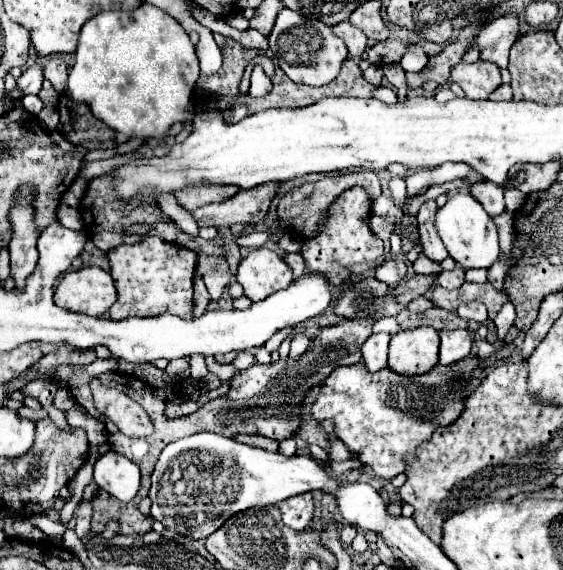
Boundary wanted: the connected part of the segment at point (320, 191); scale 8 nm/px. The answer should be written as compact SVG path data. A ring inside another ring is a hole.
M358 170L358 172L340 174L340 176L326 176L326 178L318 180L318 182L302 184L302 186L294 188L290 194L286 194L286 196L280 200L280 204L278 204L278 216L280 216L282 220L288 220L288 222L290 222L290 226L292 226L290 232L292 232L296 238L308 240L312 234L316 234L318 222L320 222L320 218L324 216L324 212L328 210L330 202L332 202L334 198L338 198L344 190L348 190L348 188L352 188L352 186L356 186L356 184L358 184L358 186L364 186L366 192L368 192L368 196L370 196L372 200L376 200L376 198L380 196L380 192L382 192L380 180L378 180L376 172L372 172L372 170Z

